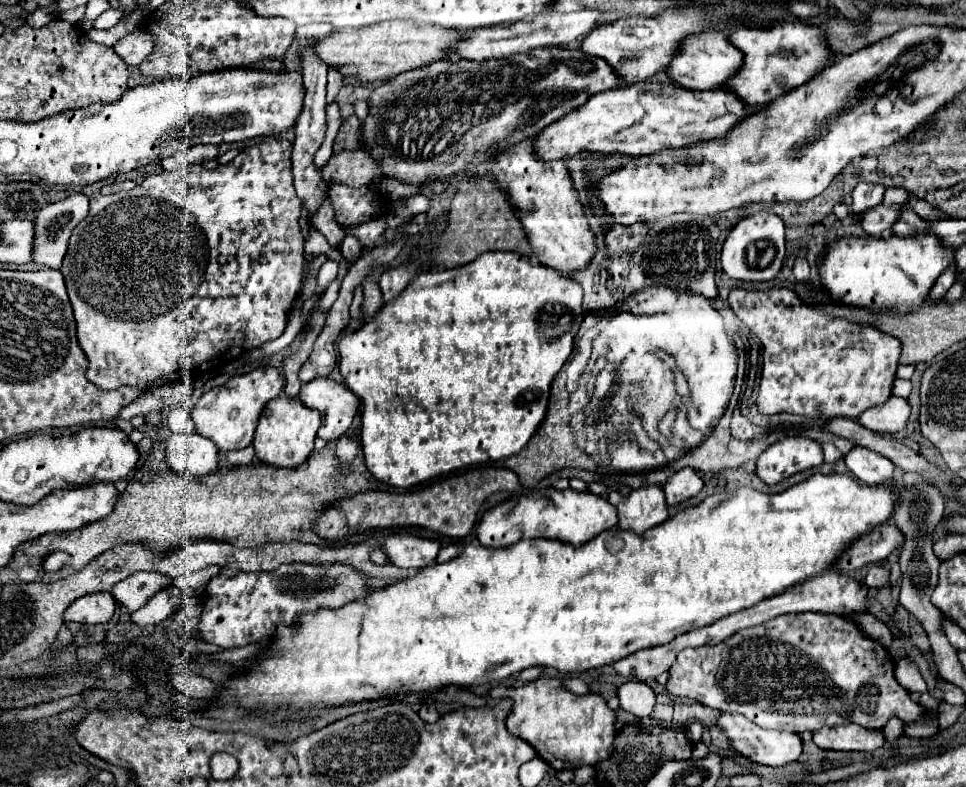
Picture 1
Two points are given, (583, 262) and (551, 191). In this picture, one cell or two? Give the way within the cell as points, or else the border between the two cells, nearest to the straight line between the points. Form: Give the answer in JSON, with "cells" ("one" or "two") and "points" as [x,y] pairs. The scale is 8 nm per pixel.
{"cells":"one","points":[[566,226]]}

